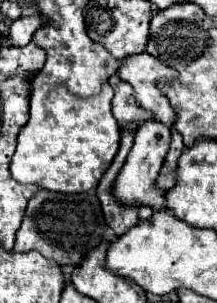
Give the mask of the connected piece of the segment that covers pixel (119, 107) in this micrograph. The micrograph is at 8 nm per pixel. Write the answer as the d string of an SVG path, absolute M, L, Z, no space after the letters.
M118 74L112 76L114 84L114 100L112 100L112 114L118 120L118 124L124 128L128 122L136 122L138 126L146 120L150 120L150 112L142 112L142 108L132 102L132 88L128 82L120 80Z

